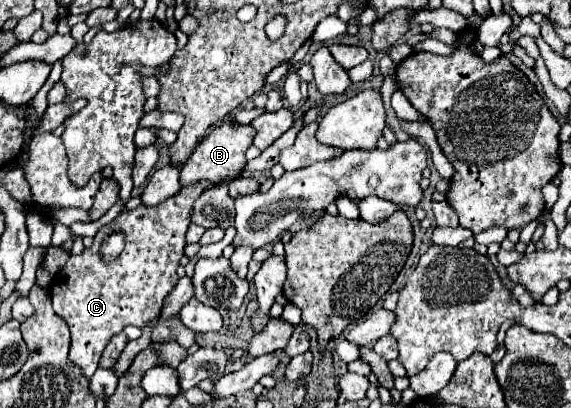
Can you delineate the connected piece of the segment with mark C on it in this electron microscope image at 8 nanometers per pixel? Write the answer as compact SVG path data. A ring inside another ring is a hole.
M195 184L191 188L181 188L181 192L163 204L123 210L111 224L99 230L91 248L85 248L85 252L79 256L71 256L65 268L55 274L51 282L53 310L67 322L71 330L69 360L81 368L85 378L93 376L101 352L115 334L129 324L143 326L147 320L159 316L165 296L179 280L175 270L185 254L185 232L191 222L193 202L209 186L211 184ZM117 228L125 232L125 250L117 260L103 264L99 244L111 230Z

